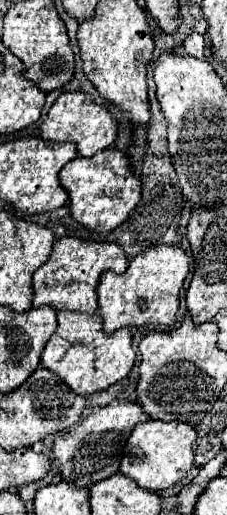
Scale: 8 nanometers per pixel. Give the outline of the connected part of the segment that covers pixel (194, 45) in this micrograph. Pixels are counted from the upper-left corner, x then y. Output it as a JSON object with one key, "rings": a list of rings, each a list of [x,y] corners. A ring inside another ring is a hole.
{"rings":[[[194,31],[194,33],[190,33],[186,37],[186,41],[182,45],[174,47],[174,53],[178,53],[178,55],[192,55],[192,57],[202,59],[204,57],[204,47],[206,47],[204,45],[204,37]]]}

